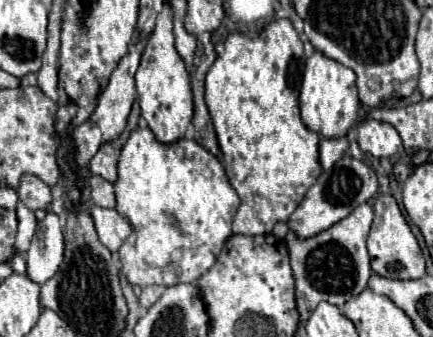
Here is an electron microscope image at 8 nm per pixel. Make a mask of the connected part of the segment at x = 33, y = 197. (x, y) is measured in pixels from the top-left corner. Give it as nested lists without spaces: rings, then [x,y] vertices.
[[[23,176],[17,194],[29,210],[45,210],[51,202],[51,190],[37,176]]]

